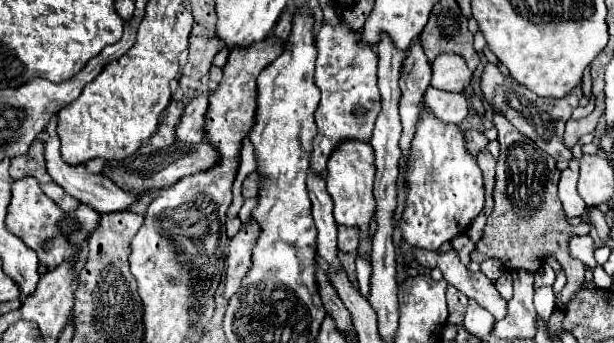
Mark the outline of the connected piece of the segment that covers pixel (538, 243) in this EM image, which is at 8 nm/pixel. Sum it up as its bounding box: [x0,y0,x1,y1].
[471,117,591,311]

